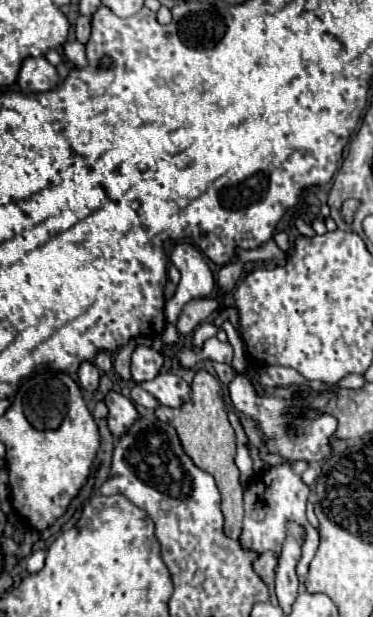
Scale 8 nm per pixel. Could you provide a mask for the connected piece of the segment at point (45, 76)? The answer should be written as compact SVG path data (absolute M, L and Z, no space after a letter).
M27 57L21 63L17 83L25 93L43 93L59 85L59 75L45 57Z

